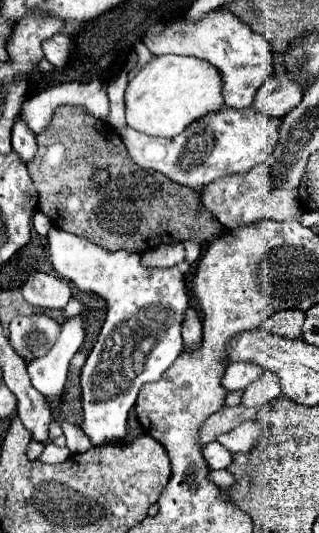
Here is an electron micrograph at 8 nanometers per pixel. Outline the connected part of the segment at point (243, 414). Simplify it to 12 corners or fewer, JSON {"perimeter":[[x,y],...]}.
{"perimeter":[[227,406],[213,414],[201,432],[209,444],[217,436],[255,420],[267,408]]}

